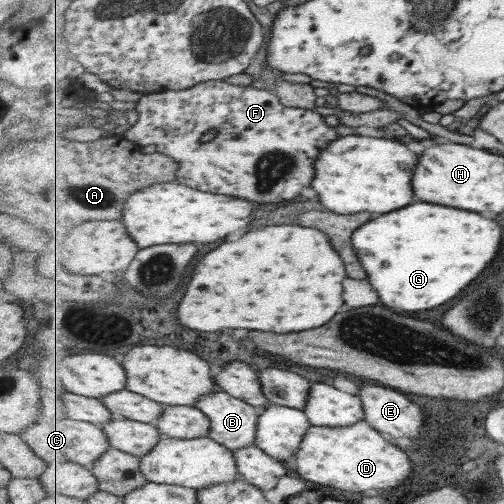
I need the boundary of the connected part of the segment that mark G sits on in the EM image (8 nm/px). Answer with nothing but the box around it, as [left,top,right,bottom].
[353,202,503,310]

